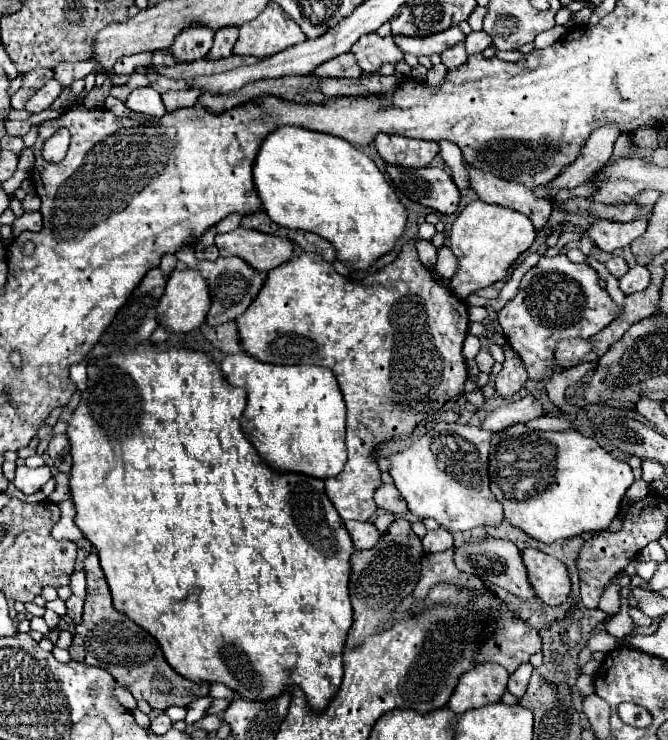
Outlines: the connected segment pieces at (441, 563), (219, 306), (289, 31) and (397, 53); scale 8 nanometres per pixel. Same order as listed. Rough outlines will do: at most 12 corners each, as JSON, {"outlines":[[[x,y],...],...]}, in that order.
{"outlines":[[[452,550],[424,554],[422,574],[414,590],[414,612],[424,610],[426,594],[434,584],[458,584],[486,594],[476,576],[458,572]],[[242,260],[196,266],[208,282],[206,324],[236,320],[256,298],[264,274]],[[276,2],[240,26],[234,54],[266,58],[304,40]],[[376,32],[362,36],[350,50],[364,74],[404,58],[392,38]]]}

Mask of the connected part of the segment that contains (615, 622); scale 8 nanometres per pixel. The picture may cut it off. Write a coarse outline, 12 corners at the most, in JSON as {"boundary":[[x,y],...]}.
{"boundary":[[620,596],[620,610],[606,622],[606,630],[622,640],[634,628],[628,600]]}

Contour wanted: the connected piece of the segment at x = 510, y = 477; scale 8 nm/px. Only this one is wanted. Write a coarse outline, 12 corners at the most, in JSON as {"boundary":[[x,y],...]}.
{"boundary":[[576,430],[492,434],[490,490],[544,544],[606,530],[632,468]]}

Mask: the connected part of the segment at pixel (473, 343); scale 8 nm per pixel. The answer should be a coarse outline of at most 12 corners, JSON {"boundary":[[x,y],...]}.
{"boundary":[[474,334],[464,340],[466,360],[474,360],[480,340]]}

